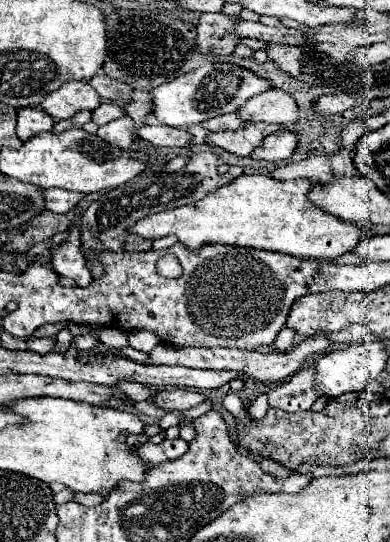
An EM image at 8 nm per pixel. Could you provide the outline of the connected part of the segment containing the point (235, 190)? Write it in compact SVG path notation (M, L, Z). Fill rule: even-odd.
M243 174L217 192L207 194L197 204L149 214L127 230L151 240L173 234L193 252L205 244L225 244L281 252L301 260L333 260L355 250L361 236L359 228L351 222L339 222L335 216L309 202L309 188L313 188L311 180L279 182L263 174Z

